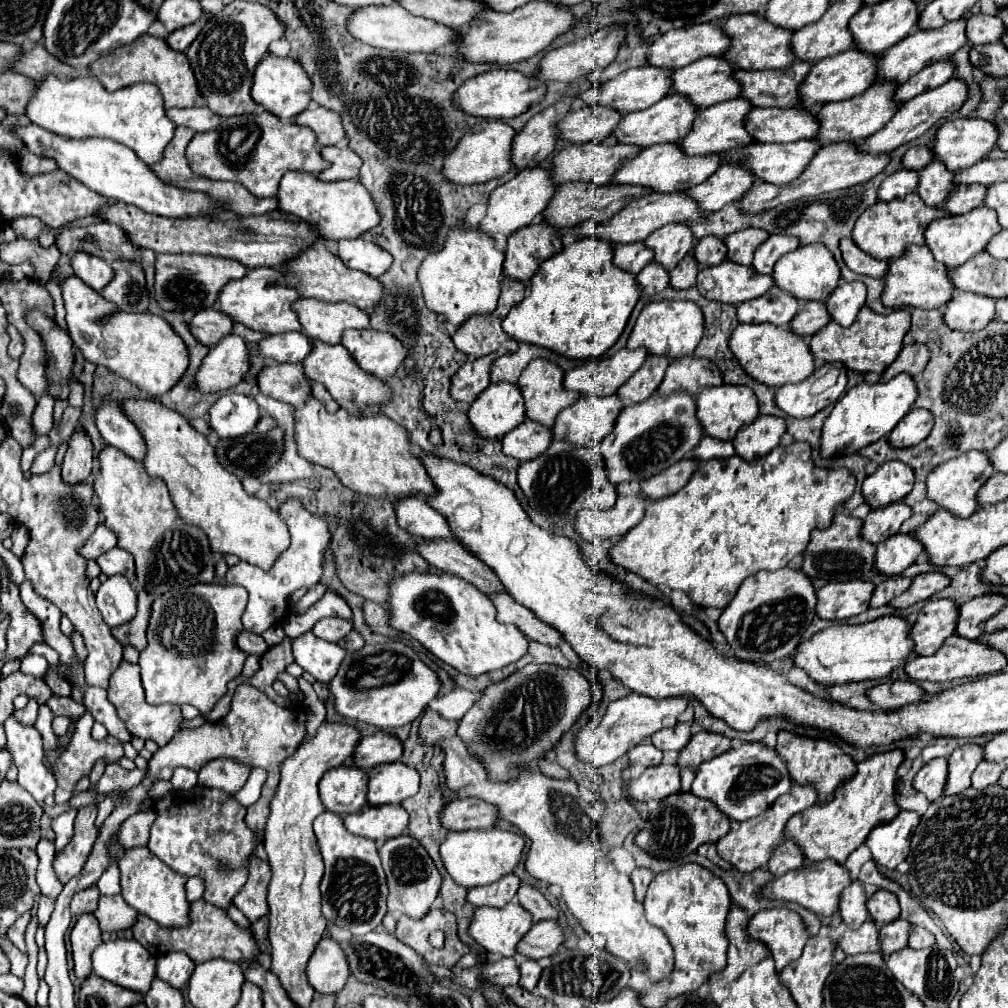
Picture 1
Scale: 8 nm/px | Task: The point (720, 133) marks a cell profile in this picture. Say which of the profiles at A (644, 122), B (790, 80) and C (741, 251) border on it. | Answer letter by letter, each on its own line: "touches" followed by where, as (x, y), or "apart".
A: touches (692, 125)
B: touches (748, 100)
C: apart

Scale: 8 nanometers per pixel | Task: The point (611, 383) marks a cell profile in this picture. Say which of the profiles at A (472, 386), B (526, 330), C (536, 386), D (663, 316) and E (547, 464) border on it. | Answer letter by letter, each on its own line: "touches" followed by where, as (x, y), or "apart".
A: apart
B: touches (592, 357)
C: touches (569, 389)
D: touches (638, 347)
E: apart

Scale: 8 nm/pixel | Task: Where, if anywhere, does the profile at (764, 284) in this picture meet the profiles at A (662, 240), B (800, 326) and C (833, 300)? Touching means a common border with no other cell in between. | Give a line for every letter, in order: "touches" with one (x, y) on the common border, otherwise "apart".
A: apart
B: apart
C: apart

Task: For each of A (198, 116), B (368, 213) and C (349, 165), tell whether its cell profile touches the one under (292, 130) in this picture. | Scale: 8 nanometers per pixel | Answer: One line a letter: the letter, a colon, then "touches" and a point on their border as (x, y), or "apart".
A: touches (209, 130)
B: touches (293, 170)
C: touches (325, 159)

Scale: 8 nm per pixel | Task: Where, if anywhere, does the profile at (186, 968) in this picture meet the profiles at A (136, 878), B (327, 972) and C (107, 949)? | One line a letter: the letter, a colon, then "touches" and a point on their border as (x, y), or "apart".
A: apart
B: apart
C: touches (155, 966)

